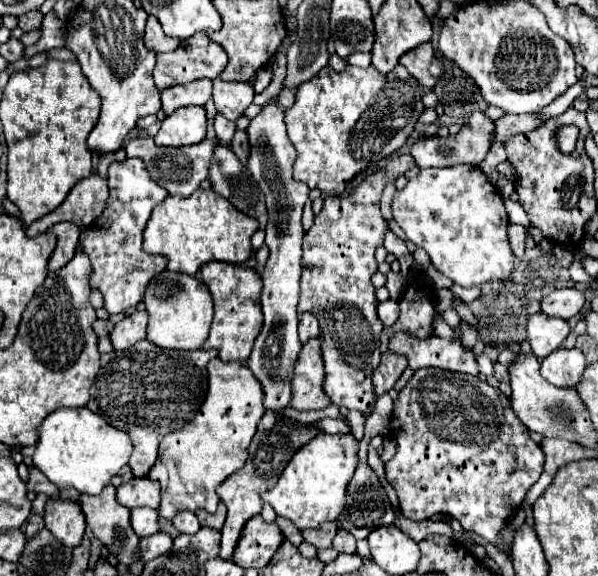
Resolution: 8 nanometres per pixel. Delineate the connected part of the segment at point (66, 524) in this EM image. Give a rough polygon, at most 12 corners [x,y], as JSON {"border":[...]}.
{"border":[[74,501],[46,503],[46,529],[66,547],[78,547],[86,529]]}

